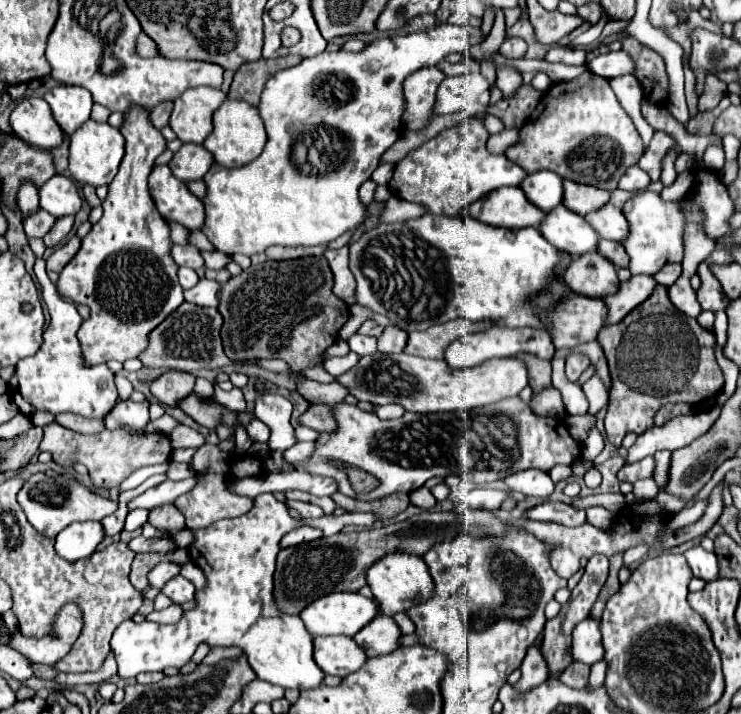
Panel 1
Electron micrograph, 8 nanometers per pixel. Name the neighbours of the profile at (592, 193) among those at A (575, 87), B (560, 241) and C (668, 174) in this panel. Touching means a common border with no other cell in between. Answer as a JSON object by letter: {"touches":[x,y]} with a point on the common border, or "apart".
{"A":{"touches":[588,184]},"B":{"touches":[572,210]},"C":"apart"}

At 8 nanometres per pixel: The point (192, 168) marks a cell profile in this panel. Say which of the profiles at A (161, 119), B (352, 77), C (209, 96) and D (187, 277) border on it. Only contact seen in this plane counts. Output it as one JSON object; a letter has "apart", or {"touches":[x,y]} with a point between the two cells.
{"A":"apart","B":{"touches":[207,171]},"C":{"touches":[193,142]},"D":"apart"}

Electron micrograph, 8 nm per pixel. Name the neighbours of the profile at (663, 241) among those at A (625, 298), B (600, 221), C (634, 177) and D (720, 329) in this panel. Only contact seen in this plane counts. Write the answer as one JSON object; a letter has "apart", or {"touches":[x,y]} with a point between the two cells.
{"A":{"touches":[642,273]},"B":{"touches":[628,224]},"C":{"touches":[638,190]},"D":"apart"}

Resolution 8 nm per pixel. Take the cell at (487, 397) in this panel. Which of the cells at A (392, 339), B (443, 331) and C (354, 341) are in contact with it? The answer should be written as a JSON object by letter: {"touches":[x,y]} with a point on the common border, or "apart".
{"A":{"touches":[390,353]},"B":{"touches":[422,356]},"C":{"touches":[369,354]}}

